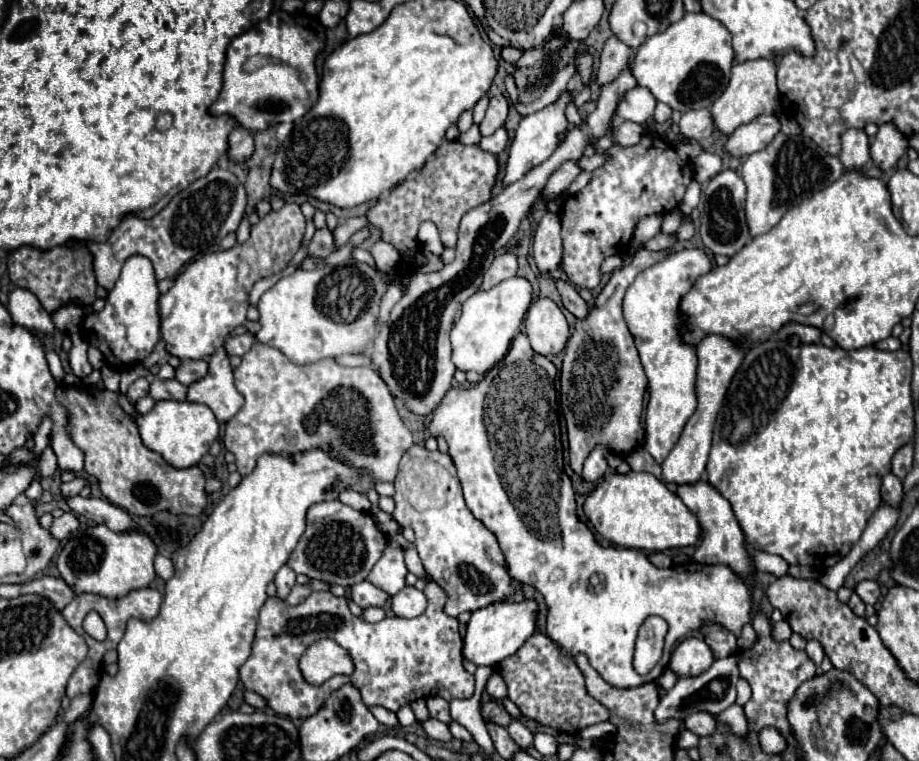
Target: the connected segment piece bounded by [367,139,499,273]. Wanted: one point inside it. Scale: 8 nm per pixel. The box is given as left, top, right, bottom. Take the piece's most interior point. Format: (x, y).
(456, 178)

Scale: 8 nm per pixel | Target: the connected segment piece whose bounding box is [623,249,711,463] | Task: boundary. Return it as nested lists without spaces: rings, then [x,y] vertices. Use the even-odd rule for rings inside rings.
[[[683,249],[667,255],[663,261],[641,271],[629,285],[623,299],[623,317],[635,339],[645,375],[649,379],[649,403],[645,409],[645,441],[643,447],[661,463],[677,443],[681,429],[697,407],[695,371],[697,355],[679,335],[681,315],[679,301],[691,289],[697,277],[711,271],[711,261],[703,249]]]

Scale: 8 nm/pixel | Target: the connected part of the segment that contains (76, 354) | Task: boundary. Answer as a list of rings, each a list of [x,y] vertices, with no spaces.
[[[71,335],[71,341],[73,341],[73,347],[71,347],[71,351],[69,351],[69,363],[71,363],[71,371],[79,377],[79,379],[83,379],[83,377],[87,377],[93,369],[91,369],[91,365],[89,365],[89,361],[87,361],[87,343],[81,339],[81,335]]]

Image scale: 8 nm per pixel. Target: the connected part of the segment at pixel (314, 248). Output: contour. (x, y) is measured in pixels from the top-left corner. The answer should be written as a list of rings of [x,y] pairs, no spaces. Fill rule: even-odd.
[[[325,227],[325,229],[319,229],[315,231],[311,243],[309,243],[309,255],[329,255],[333,253],[335,247],[333,247],[333,233]]]

